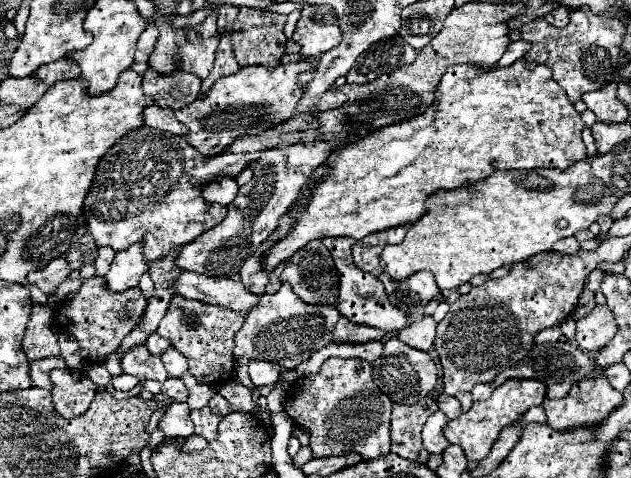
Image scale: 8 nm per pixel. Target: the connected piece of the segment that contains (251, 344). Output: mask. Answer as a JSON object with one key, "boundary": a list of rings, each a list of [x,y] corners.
{"boundary":[[[283,284],[277,294],[263,294],[257,308],[249,312],[249,320],[245,320],[243,328],[235,336],[235,356],[269,360],[281,364],[283,368],[295,368],[333,340],[331,332],[339,316],[341,314],[335,306],[305,304],[289,284]]]}

